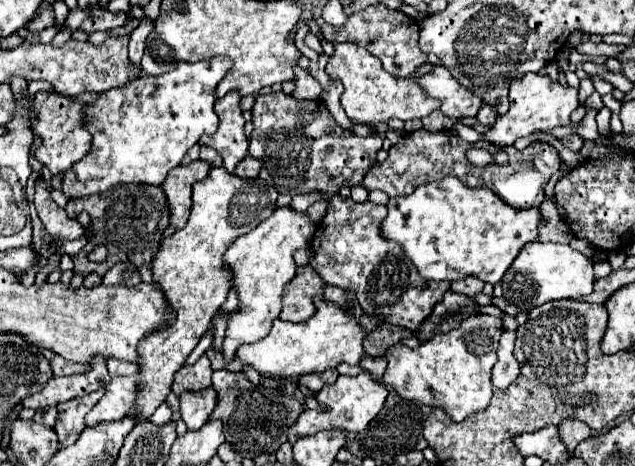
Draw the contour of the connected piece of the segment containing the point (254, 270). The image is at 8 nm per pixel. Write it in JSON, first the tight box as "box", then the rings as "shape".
{"box":[223,205,315,361],"shape":[[[289,205],[277,207],[271,213],[271,217],[261,221],[259,227],[255,227],[253,231],[241,235],[225,253],[225,263],[233,271],[233,287],[237,289],[241,299],[237,313],[233,313],[229,319],[229,327],[223,343],[223,355],[227,361],[233,359],[239,345],[255,343],[269,333],[273,319],[277,319],[281,311],[283,287],[297,273],[293,255],[299,249],[307,249],[313,231],[315,231],[315,223],[307,213],[299,213]]]}

